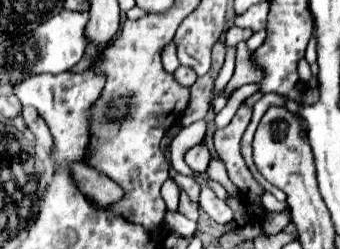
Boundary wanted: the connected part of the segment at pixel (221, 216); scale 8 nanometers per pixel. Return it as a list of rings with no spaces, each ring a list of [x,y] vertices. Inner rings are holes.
[[[200,173],[200,175],[194,175],[194,179],[196,179],[196,183],[200,185],[200,207],[202,207],[216,223],[220,223],[220,225],[232,223],[232,221],[234,221],[234,213],[232,213],[232,209],[230,209],[224,201],[220,201],[220,199],[214,195],[214,191],[212,191],[210,185],[208,185],[210,177],[208,177],[206,173]]]

